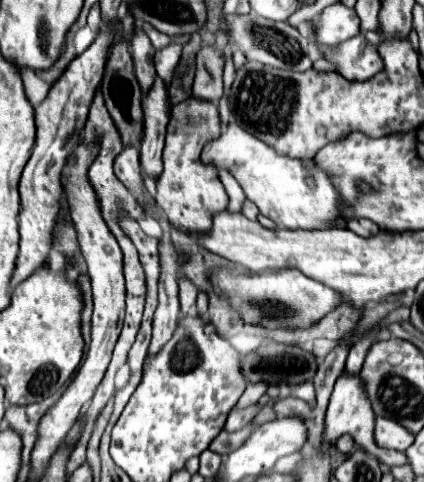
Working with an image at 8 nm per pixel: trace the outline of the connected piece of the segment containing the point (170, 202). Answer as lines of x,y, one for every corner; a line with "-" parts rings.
196,96
186,98
176,104
172,118
168,122
166,146
164,146
164,172
156,180
156,204
166,214
168,222
178,232
204,234
212,228
212,216
226,210
228,194
218,178
216,168
204,166
200,162
200,152
208,140
214,140
220,134
220,116
218,106

